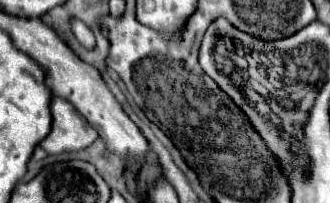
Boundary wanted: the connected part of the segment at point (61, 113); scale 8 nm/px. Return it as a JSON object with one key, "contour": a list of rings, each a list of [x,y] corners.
{"contour":[[[53,98],[51,114],[51,132],[39,144],[47,154],[83,150],[99,138],[97,130],[89,126],[89,122],[73,108],[71,102],[63,98]]]}

